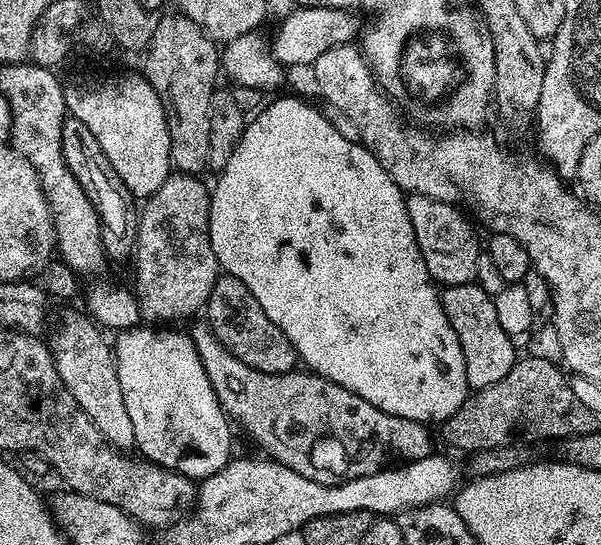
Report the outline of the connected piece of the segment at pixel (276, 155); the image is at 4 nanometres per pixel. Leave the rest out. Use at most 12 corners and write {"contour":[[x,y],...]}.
{"contour":[[318,105],[247,123],[217,267],[309,371],[469,396],[408,198]]}

